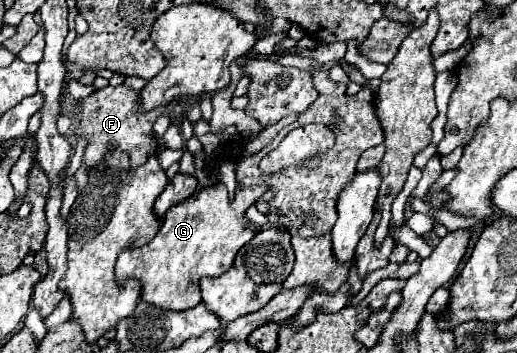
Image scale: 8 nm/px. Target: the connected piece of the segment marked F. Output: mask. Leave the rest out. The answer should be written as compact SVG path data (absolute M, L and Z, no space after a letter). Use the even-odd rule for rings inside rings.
M117 85L117 87L103 87L93 91L89 97L79 101L79 109L81 109L81 119L77 125L77 139L83 137L87 141L85 147L85 155L83 155L83 165L87 167L87 171L91 171L93 167L97 167L97 163L101 163L103 155L109 151L109 145L115 145L117 149L125 151L129 155L129 165L139 167L141 163L145 163L149 159L149 155L155 155L155 151L159 149L159 141L153 133L153 123L159 115L163 115L163 107L157 107L153 111L141 113L137 109L137 91L125 87L125 85Z

